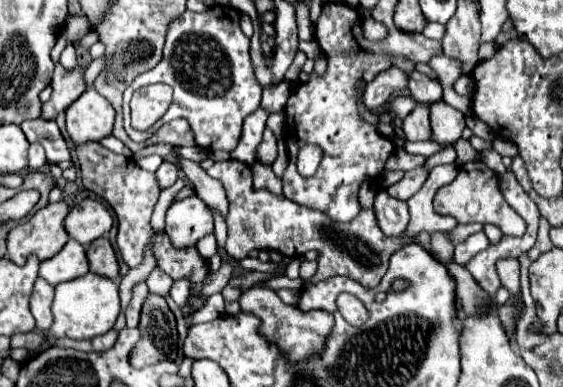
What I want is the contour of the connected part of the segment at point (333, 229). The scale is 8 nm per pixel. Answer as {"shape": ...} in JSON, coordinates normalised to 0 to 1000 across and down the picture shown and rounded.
{"shape":[[[416,411],[380,421],[369,437],[369,452],[387,463],[405,504],[409,550],[401,566],[405,576],[401,654],[419,674],[440,664],[448,643],[494,638],[487,649],[510,664],[531,661],[544,649],[565,649],[572,654],[565,664],[565,700],[544,731],[565,731],[579,716],[611,711],[643,731],[647,742],[664,742],[675,731],[675,711],[686,705],[693,659],[700,659],[718,633],[739,623],[735,607],[718,607],[707,618],[686,612],[668,581],[661,540],[643,540],[639,556],[622,576],[593,576],[583,556],[533,535],[515,514],[497,514],[483,504],[476,488],[451,494],[444,432]]]}

